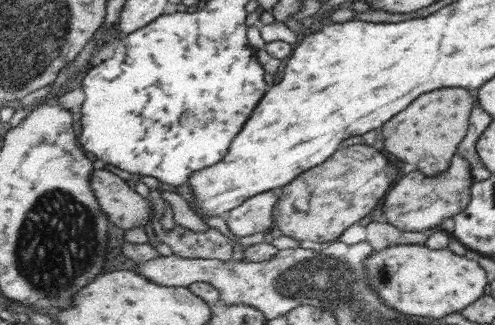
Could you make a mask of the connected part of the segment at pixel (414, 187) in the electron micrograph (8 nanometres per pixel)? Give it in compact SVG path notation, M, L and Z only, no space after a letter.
M454 155L450 161L450 167L436 177L420 179L420 175L422 173L418 173L418 171L404 175L400 181L396 181L396 185L392 187L392 193L388 193L388 197L384 197L382 211L384 211L386 221L402 231L422 231L428 227L436 227L436 225L422 225L422 207L434 205L440 211L442 219L450 219L456 213L460 213L466 207L466 203L470 201L470 167L462 157Z

